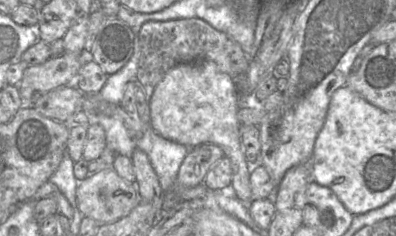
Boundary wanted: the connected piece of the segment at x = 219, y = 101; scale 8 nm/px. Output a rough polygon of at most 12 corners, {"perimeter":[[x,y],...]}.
{"perimeter":[[212,61],[180,63],[156,85],[150,127],[218,145],[231,186],[252,201],[235,81]]}

